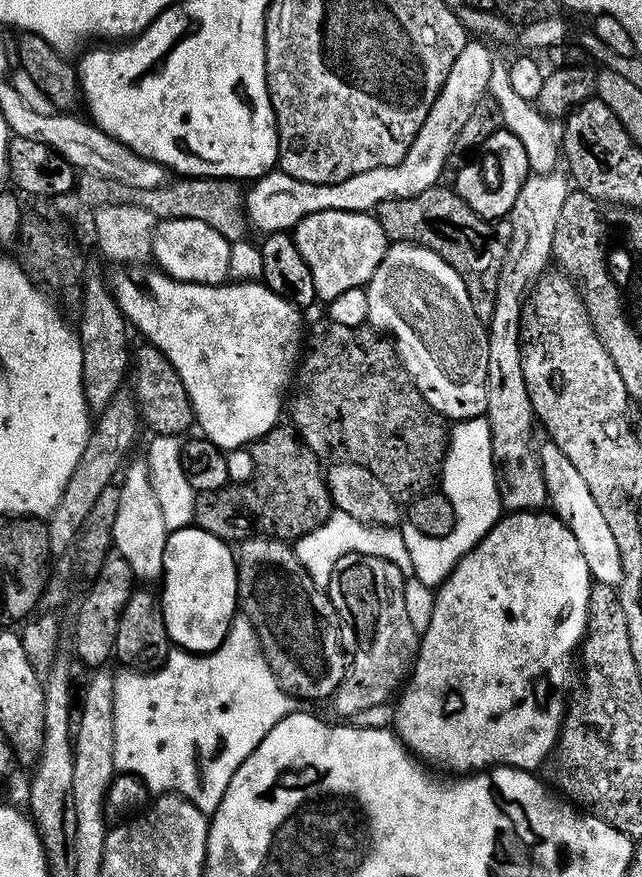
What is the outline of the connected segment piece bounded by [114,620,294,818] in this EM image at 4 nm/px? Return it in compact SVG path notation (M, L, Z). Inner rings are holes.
M244 620L234 621L228 637L217 652L193 654L172 650L163 668L141 674L131 670L115 673L114 766L117 773L141 780L152 794L176 793L185 796L202 814L215 816L234 774L258 750L258 746L294 711L293 697L280 689L276 676L257 651L256 640Z

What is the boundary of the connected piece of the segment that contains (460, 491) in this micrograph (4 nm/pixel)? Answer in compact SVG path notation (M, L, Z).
M487 419L462 420L451 429L450 439L446 447L450 450L452 460L448 460L448 492L452 492L452 500L456 500L456 508L460 511L460 528L456 528L456 536L444 540L444 544L424 544L419 540L416 548L410 549L410 562L414 562L414 577L421 580L430 589L439 589L460 560L473 552L480 543L489 539L494 526L499 524L506 509L500 497L500 487L494 466L494 450L492 449L492 431Z

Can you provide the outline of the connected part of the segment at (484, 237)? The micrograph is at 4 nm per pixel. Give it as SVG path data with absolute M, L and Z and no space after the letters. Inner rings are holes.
M473 214L472 220L432 220L436 228L436 236L444 236L444 240L436 240L430 251L441 256L445 262L466 282L466 290L470 294L470 302L474 302L474 314L485 324L491 325L494 318L494 306L498 302L498 282L502 278L502 266L508 261L508 251L512 245L511 219L483 220Z

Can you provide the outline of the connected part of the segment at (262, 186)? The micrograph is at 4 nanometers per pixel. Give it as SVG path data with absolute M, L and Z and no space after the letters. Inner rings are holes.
M469 42L462 50L458 62L454 62L454 70L450 70L450 78L446 78L440 96L434 102L418 138L412 149L406 154L404 161L393 168L370 170L366 174L358 174L341 184L307 184L290 178L279 170L263 176L251 185L252 193L246 196L246 215L248 223L263 234L277 232L291 233L303 220L314 214L323 212L362 212L372 214L380 204L387 200L408 200L423 194L441 183L440 175L452 156L452 147L456 139L464 132L464 127L472 120L480 99L487 97L488 83L494 56L491 56L482 45Z

